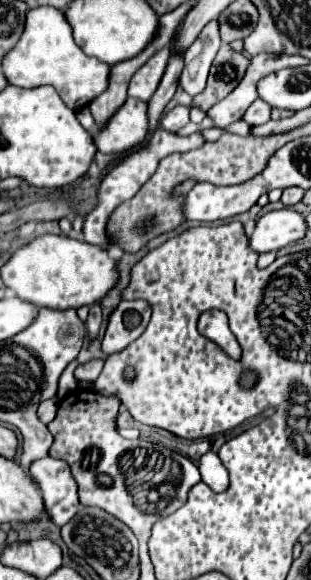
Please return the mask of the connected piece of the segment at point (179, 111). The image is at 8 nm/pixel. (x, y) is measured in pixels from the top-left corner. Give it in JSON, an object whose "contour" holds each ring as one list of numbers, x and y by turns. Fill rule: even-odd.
{"contour":[[175,106,171,112,167,112,167,116,163,118,161,126,165,130,171,130,171,132,177,132,181,130,183,126,189,124,189,106]]}

